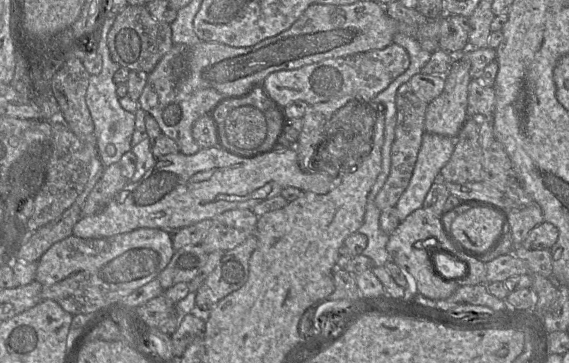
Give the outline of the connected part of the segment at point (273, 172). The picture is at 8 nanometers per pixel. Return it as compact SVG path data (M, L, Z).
M216 145L209 148L201 148L197 153L193 155L185 155L181 152L174 154L163 155L156 159L155 165L150 168L138 181L129 182L120 191L118 191L109 203L97 214L81 217L73 227L72 235L83 239L97 239L114 236L121 233L131 232L138 228L160 228L170 232L177 231L180 228L195 224L205 219L213 219L215 216L233 209L251 209L257 204L266 199L270 199L274 196L280 195L281 191L286 187L295 187L302 191L310 191L315 194L327 194L335 185L331 176L325 172L305 172L298 163L297 151L295 146L286 150L268 151L265 153L257 154L254 156L241 156L234 154L227 149Z

